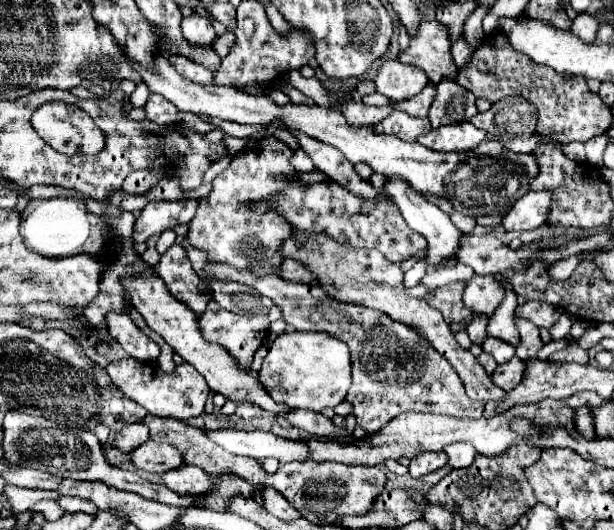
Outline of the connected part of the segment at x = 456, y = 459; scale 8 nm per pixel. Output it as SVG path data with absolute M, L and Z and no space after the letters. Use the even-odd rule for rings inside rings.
M452 443L448 447L444 447L444 453L448 455L448 463L452 467L468 467L474 461L476 449L470 443Z

